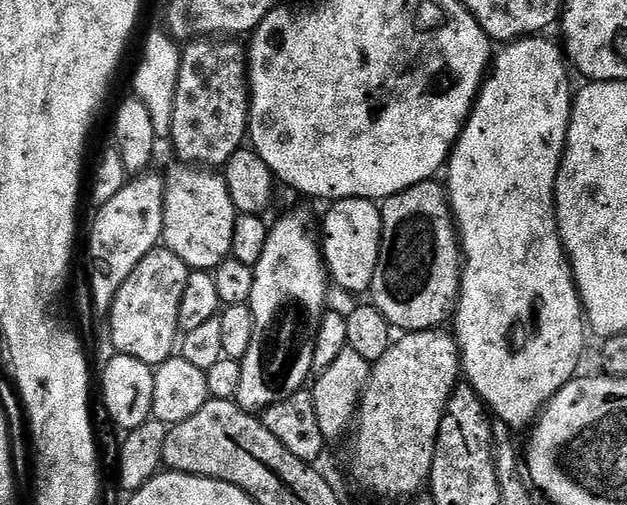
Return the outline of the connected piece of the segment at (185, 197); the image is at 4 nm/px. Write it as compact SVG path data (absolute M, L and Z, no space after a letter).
M178 166L164 180L164 235L163 247L169 248L192 270L216 270L229 259L232 248L232 231L237 231L238 213L232 204L223 175L200 166Z

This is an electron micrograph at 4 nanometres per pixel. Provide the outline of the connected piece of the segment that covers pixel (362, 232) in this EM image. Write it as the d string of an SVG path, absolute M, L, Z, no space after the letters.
M346 196L329 204L332 205L324 216L324 237L318 240L327 275L333 285L336 283L348 292L367 293L372 278L369 269L382 252L381 209L373 201L361 200L358 196Z

